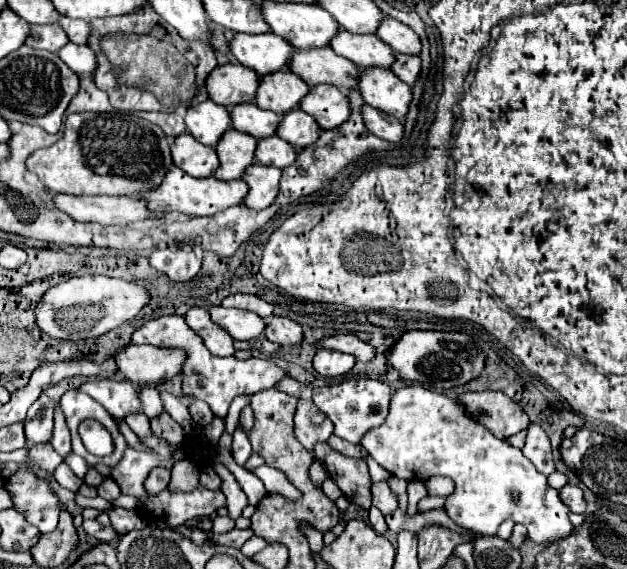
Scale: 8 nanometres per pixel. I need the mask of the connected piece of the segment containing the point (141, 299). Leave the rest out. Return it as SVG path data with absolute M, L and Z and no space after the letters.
M81 276L81 278L69 278L67 282L61 282L47 290L41 298L41 302L35 308L37 316L37 326L61 340L87 340L101 336L123 322L135 318L143 306L147 306L151 300L147 288L119 280L119 278L109 278L109 276Z

